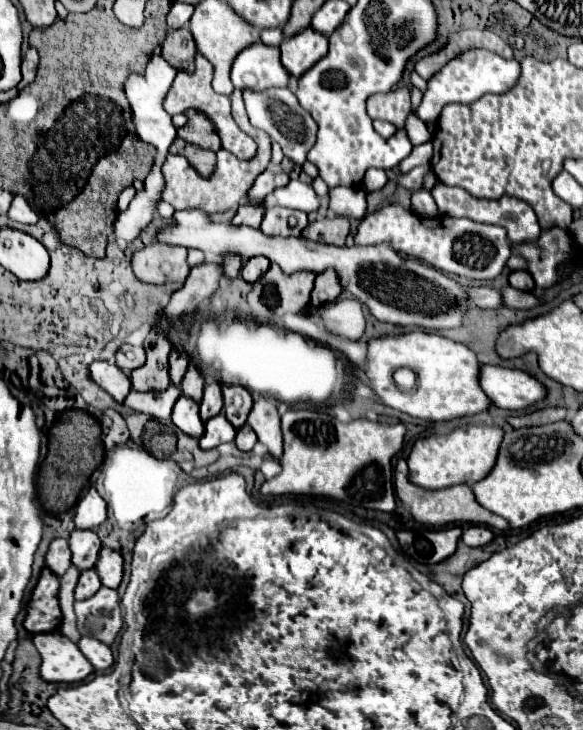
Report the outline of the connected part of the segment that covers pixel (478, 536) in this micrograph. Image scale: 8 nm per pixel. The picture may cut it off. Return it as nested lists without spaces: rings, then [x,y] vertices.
[[[471,525],[463,531],[463,537],[461,541],[469,547],[481,547],[481,545],[487,545],[489,541],[493,539],[493,531],[485,525]]]

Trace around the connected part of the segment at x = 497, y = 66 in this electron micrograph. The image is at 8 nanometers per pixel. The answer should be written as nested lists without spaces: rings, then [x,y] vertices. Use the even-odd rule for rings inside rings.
[[[471,49],[467,53],[461,53],[453,61],[449,61],[437,75],[429,79],[427,91],[417,109],[417,115],[423,121],[435,121],[441,109],[449,103],[473,103],[485,93],[507,93],[507,89],[513,89],[515,81],[519,81],[517,59],[503,59],[497,53],[491,53],[485,49]]]

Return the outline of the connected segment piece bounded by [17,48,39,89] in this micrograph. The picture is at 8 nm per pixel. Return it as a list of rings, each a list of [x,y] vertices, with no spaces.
[[[29,48],[27,52],[29,53],[23,57],[23,65],[21,65],[21,69],[23,69],[23,79],[21,79],[21,83],[17,85],[17,89],[23,89],[23,87],[27,87],[29,83],[33,83],[35,75],[37,75],[37,63],[39,63],[39,55],[35,55],[33,52],[38,52],[35,48]]]

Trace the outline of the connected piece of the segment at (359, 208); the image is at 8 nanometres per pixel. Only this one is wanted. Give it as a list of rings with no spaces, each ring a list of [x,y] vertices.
[[[333,187],[329,193],[329,209],[335,215],[363,219],[367,213],[367,193],[363,187]]]

